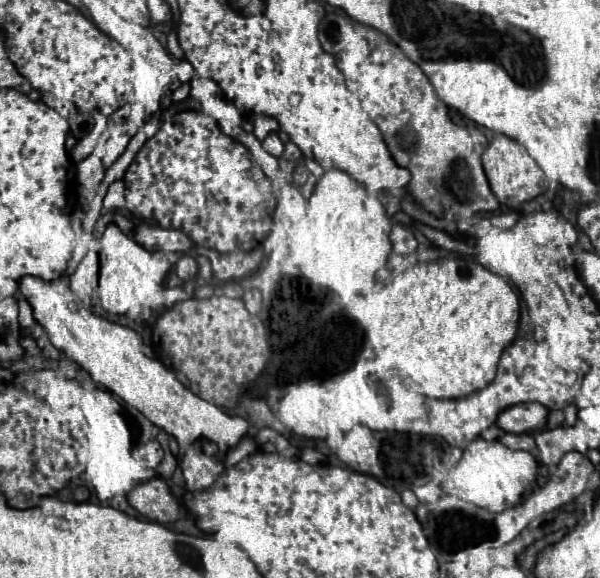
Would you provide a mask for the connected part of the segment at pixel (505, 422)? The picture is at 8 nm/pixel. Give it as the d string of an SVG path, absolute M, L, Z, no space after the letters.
M539 402L531 404L515 404L497 418L497 426L503 432L513 432L513 434L527 434L527 432L539 432L545 428L547 420L547 408Z

